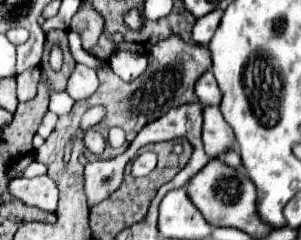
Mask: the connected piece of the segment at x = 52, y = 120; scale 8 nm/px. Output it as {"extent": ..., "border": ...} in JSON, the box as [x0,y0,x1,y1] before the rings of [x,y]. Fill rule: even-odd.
{"extent":[37,111,58,138],"border":[[[51,111],[46,113],[37,130],[37,134],[41,136],[41,138],[47,138],[47,136],[50,135],[55,127],[57,117],[58,116]]]}

